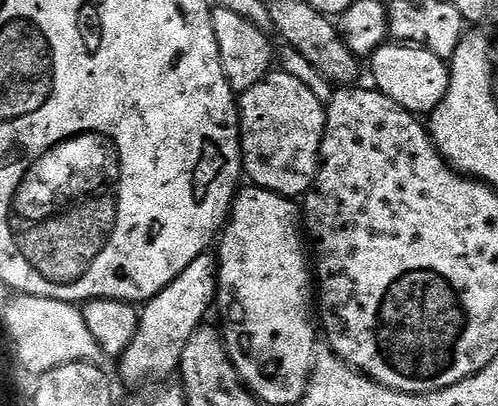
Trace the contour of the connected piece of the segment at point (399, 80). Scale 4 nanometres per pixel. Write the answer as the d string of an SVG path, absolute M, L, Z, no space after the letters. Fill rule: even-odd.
M385 43L372 54L372 77L375 88L384 93L394 103L398 103L407 113L431 115L442 103L450 87L450 65L447 60L434 55L429 49L403 43Z

